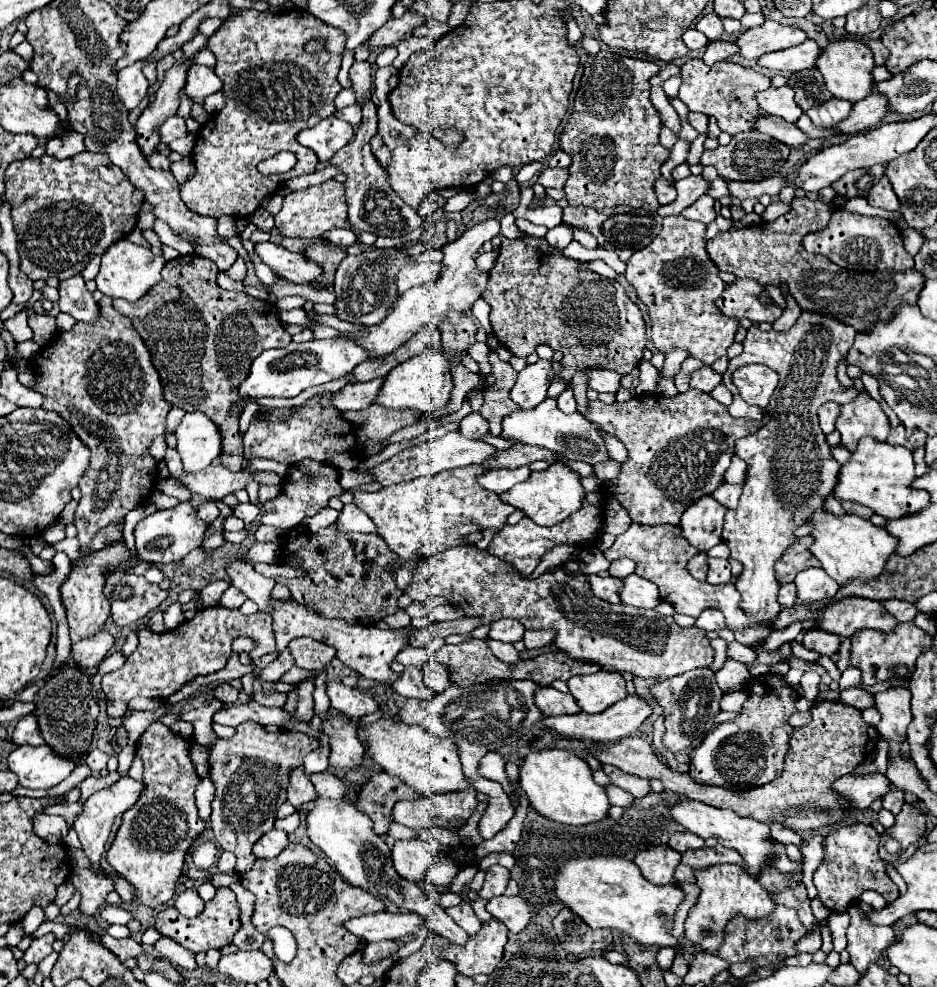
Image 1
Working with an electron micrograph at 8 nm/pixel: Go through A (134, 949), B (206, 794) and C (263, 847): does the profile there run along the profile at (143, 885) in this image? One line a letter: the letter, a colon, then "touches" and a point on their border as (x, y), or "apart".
A: apart
B: touches (196, 804)
C: apart

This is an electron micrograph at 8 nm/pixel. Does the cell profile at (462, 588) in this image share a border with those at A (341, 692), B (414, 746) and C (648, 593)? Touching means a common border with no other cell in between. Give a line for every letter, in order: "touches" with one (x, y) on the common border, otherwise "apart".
A: apart
B: apart
C: touches (636, 607)

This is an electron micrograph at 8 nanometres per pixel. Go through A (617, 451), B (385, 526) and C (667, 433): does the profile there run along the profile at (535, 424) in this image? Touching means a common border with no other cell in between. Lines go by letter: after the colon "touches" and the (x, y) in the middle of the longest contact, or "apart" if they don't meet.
A: touches (605, 445)
B: touches (536, 445)
C: touches (592, 422)

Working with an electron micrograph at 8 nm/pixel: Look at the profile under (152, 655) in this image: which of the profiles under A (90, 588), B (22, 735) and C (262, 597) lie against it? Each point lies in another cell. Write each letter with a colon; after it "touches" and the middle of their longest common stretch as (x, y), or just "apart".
A: apart
B: apart
C: touches (265, 612)

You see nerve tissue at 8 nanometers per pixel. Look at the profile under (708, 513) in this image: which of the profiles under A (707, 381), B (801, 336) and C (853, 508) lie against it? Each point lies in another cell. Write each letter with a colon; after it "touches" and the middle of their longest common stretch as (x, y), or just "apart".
A: apart
B: touches (723, 525)
C: apart

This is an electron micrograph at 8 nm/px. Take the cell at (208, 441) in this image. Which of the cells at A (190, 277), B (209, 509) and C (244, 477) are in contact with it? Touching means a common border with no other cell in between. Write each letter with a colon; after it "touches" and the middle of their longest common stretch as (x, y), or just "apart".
A: touches (213, 422)
B: apart
C: touches (198, 470)

